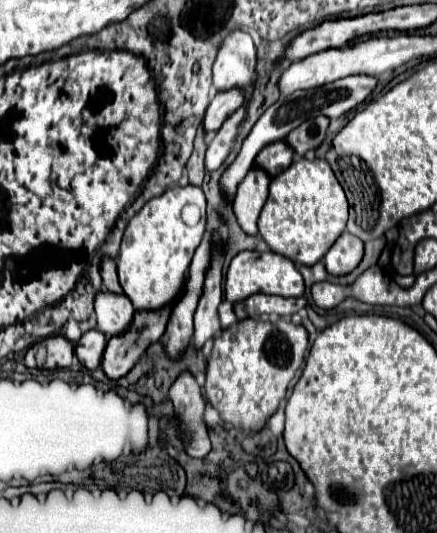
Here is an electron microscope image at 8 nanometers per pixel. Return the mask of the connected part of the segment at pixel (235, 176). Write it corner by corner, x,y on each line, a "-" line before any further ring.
355,75
355,77
345,77
345,79
339,79
339,81
327,83
327,85
317,87
317,89
295,91
295,93
291,93
289,97
279,97
279,99
259,117
259,121
255,123
255,127
251,129
251,133
249,133
247,139
243,141
243,147
241,147
237,159
235,159
235,161
227,167
227,171
221,175
219,185
221,185
223,197
225,197
227,201
233,201
233,199
235,199
235,193
237,193
239,183
245,179
245,175
247,175
249,169
253,167
255,157
259,155
259,151
261,151
265,145
285,139
289,131
293,131
295,127
299,127
303,121
307,121
307,119
311,119
311,117
325,115
325,117
329,117
329,119
335,119
335,117
345,115
347,111
351,111
353,107
357,107
367,95
371,95
371,91
375,89
375,85
377,85
377,77

